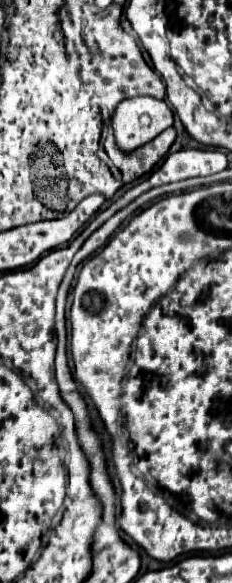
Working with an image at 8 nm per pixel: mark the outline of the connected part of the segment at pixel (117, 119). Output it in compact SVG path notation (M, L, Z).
M149 96L123 100L113 114L116 143L124 152L130 152L153 140L173 122L174 113L165 100Z

